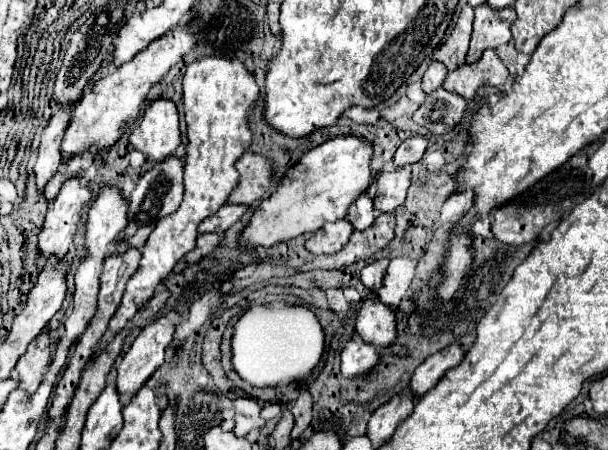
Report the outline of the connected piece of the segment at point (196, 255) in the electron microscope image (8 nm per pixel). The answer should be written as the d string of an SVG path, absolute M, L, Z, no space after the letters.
M200 234L200 236L198 236L198 246L196 246L192 252L188 252L188 254L174 266L174 272L182 272L182 268L186 268L186 266L198 264L204 256L208 256L210 252L214 252L220 242L222 242L222 236L220 236L220 234Z

